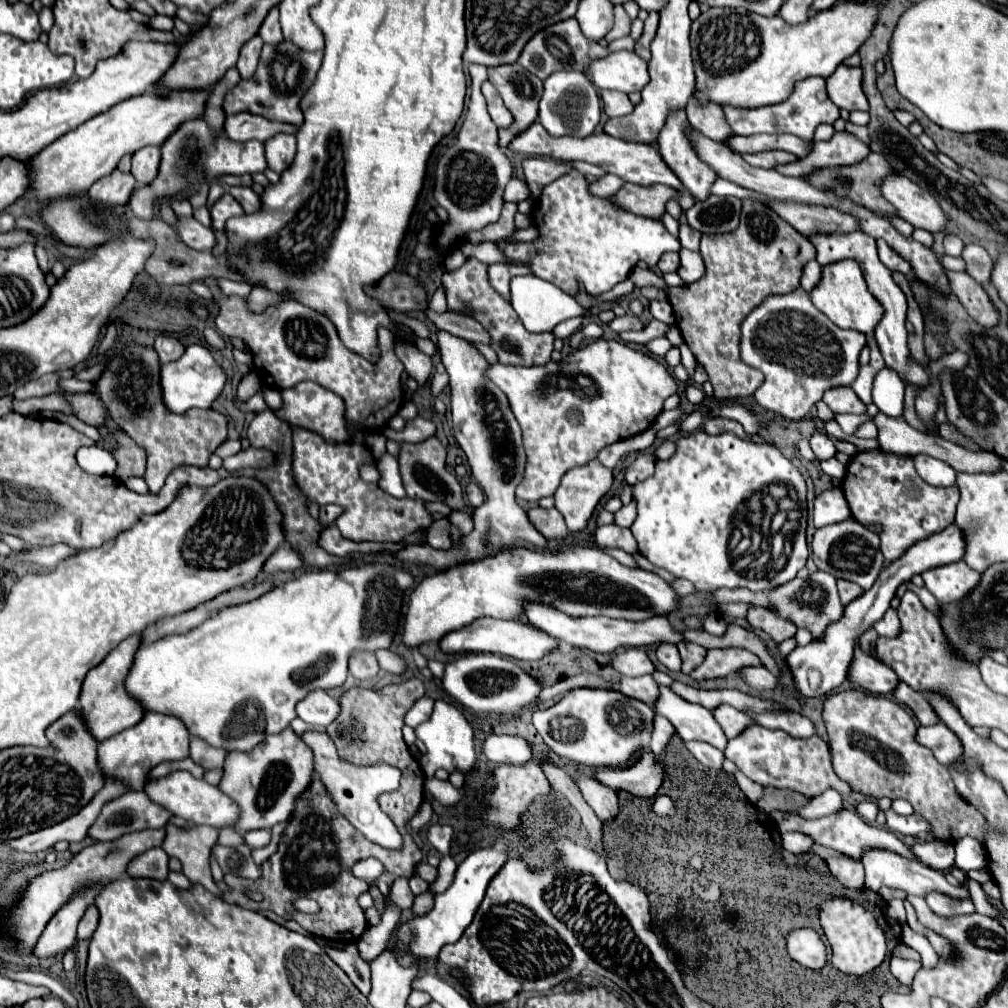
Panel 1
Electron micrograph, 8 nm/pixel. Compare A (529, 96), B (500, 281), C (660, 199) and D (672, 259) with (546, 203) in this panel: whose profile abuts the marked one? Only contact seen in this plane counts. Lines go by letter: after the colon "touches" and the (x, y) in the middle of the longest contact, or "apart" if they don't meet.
A: apart
B: touches (528, 267)
C: touches (630, 210)
D: touches (666, 252)

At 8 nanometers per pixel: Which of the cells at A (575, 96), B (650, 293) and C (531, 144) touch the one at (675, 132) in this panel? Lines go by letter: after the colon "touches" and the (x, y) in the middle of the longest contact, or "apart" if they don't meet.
A: apart
B: apart
C: touches (669, 167)

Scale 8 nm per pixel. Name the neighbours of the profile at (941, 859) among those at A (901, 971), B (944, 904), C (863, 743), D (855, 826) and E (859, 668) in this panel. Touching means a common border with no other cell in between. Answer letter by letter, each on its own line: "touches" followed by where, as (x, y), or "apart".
A: apart
B: apart
C: touches (943, 840)
D: touches (913, 853)
E: apart

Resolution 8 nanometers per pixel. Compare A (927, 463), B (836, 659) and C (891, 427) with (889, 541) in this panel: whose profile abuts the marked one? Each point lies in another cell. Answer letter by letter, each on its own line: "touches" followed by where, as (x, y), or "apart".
A: touches (925, 480)
B: touches (919, 540)
C: touches (895, 453)

